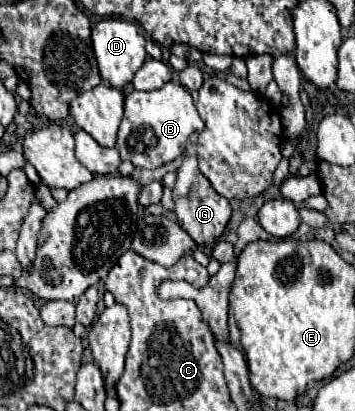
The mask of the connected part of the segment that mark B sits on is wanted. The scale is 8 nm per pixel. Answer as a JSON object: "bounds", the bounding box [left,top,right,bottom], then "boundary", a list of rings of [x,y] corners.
{"bounds":[115,81,203,169],"boundary":[[[169,81],[157,91],[133,91],[125,97],[125,113],[115,147],[121,153],[121,159],[131,161],[135,167],[157,169],[183,155],[189,141],[193,141],[203,127],[189,91],[183,91],[183,85]]]}

